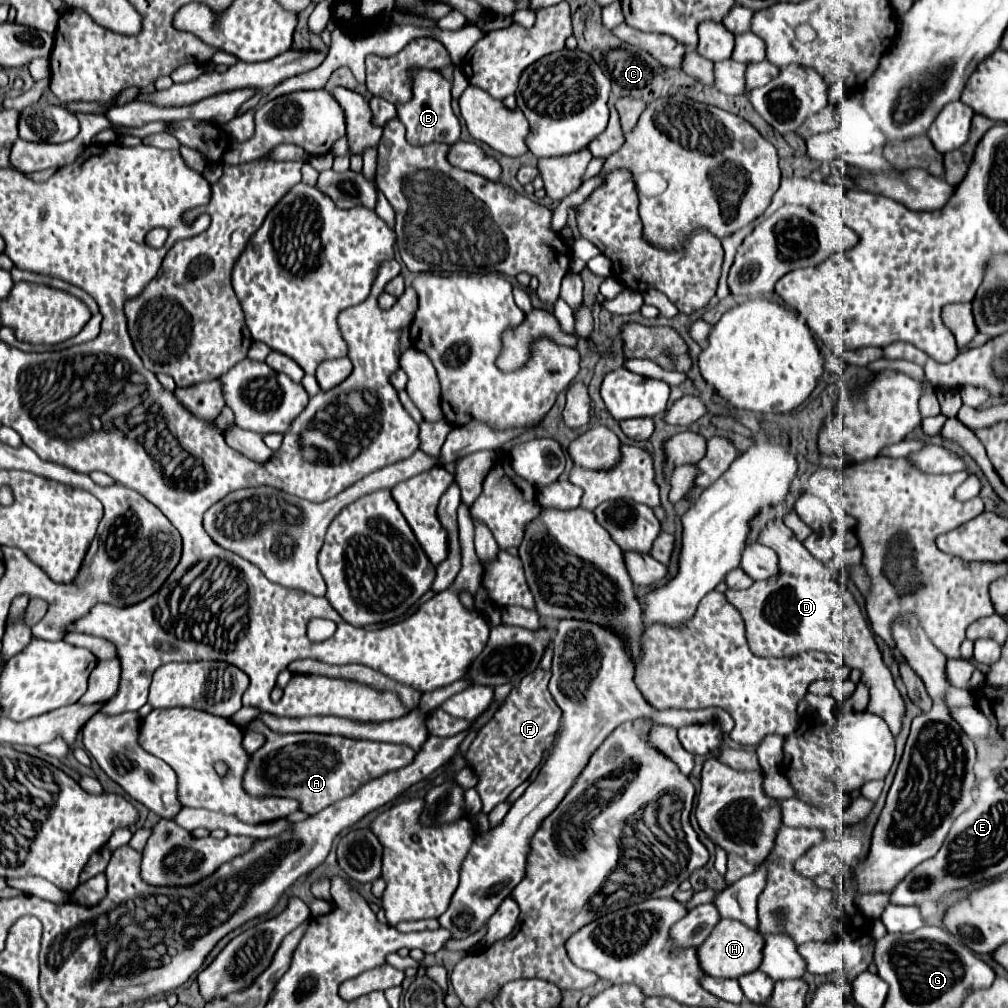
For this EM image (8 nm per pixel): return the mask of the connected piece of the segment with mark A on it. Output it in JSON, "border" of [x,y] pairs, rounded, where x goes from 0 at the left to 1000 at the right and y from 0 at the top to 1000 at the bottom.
{"border":[[[263,727],[265,735],[249,749],[241,781],[249,789],[277,789],[299,795],[299,805],[316,807],[318,803],[350,789],[364,775],[406,759],[412,751],[404,739],[346,733],[340,729],[318,727]]]}

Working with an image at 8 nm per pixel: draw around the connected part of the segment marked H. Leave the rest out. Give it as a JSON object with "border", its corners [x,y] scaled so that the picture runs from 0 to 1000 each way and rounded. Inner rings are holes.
{"border":[[[715,912],[705,924],[705,928],[695,936],[695,939],[691,941],[691,947],[701,967],[715,969],[715,971],[733,971],[739,965],[753,961],[757,939],[759,939],[759,932],[755,926],[751,926],[749,922],[743,922],[741,918],[735,918],[733,914]]]}

